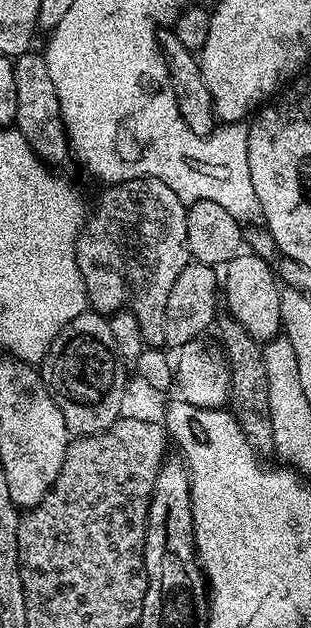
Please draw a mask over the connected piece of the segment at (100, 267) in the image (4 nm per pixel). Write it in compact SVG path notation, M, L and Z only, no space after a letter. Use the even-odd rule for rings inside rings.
M134 177L132 181L121 181L107 187L99 206L94 206L88 216L79 242L75 245L78 267L83 276L88 306L96 313L110 315L119 309L129 310L141 323L144 342L159 343L164 340L167 328L167 304L169 291L177 283L177 275L185 271L193 258L187 242L188 206L161 179L156 177Z

